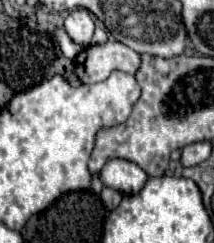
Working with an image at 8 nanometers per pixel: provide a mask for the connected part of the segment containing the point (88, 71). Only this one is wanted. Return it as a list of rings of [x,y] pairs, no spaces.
[[[108,40],[100,46],[90,46],[84,50],[84,54],[84,76],[80,80],[86,84],[106,80],[112,70],[134,74],[140,68],[140,54],[116,40]]]

